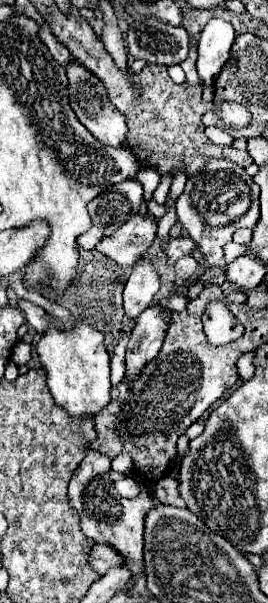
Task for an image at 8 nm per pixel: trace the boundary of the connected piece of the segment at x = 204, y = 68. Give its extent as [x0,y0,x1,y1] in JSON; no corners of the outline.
[196,19,234,85]

